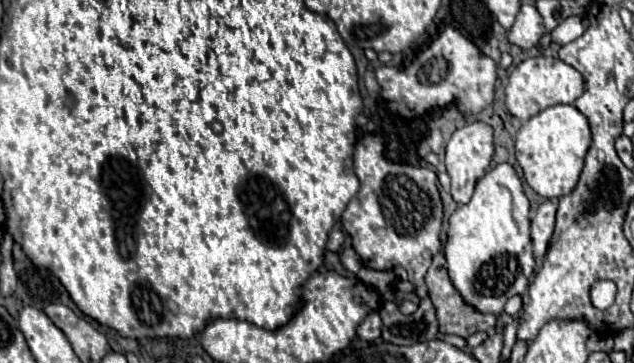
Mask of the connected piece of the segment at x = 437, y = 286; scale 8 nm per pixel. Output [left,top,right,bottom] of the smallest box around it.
[425,252,497,338]

